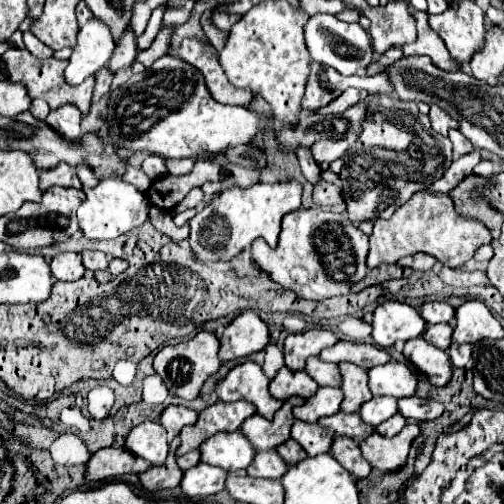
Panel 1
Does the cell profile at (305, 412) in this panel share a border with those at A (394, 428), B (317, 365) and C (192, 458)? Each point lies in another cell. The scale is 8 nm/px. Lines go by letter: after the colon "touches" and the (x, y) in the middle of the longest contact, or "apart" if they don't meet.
A: apart
B: touches (329, 385)
C: apart

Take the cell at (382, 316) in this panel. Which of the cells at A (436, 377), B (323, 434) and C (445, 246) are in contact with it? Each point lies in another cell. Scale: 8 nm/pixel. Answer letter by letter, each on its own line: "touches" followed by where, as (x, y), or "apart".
A: touches (411, 338)
B: apart
C: apart

